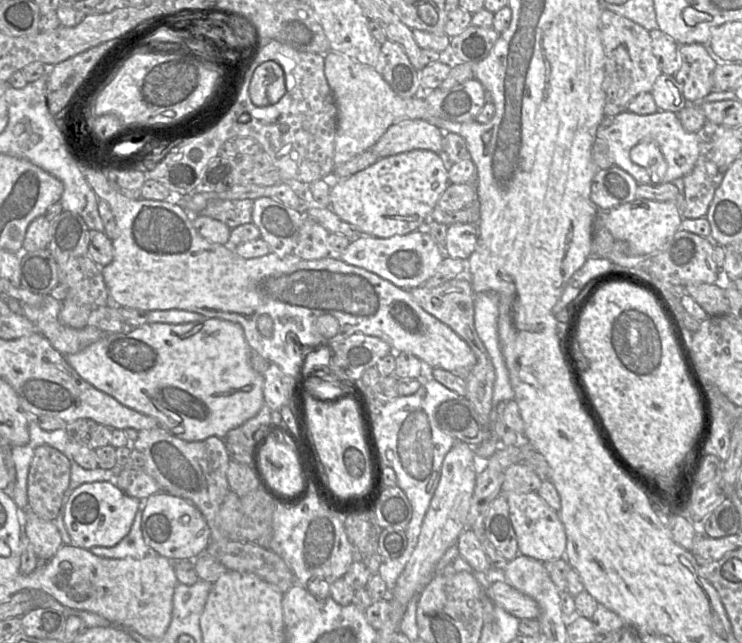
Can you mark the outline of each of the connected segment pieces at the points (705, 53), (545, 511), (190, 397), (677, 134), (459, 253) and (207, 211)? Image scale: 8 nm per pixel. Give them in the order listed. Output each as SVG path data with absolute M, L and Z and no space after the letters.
M699 43L679 46L681 67L674 77L683 87L689 104L700 101L713 90L713 75L718 61L706 45Z
M506 493L509 516L516 534L519 554L531 557L542 563L565 558L567 535L559 513L550 508L537 494Z
M228 320L146 323L128 333L106 333L65 360L95 388L137 412L154 417L162 429L186 441L202 441L212 436L224 438L230 430L255 417L264 405L263 375L252 366L251 347L242 327Z
M658 110L647 115L623 111L606 117L596 137L607 142L614 165L628 172L639 184L672 183L691 172L699 156L697 134L685 130L677 114L671 111Z
M456 223L447 226L445 257L467 260L476 248L479 235L477 224Z
M217 199L208 203L200 213L219 220L230 229L252 222L252 199Z

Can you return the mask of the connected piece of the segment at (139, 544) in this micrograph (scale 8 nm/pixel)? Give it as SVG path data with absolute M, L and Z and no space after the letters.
M146 499L139 502L139 509L134 518L129 533L113 547L93 547L87 549L90 553L108 559L143 559L154 552L144 541L141 532L141 516L145 507Z

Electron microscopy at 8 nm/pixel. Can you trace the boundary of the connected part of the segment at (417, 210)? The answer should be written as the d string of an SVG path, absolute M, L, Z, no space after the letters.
M414 149L379 158L369 167L329 183L330 209L359 233L377 238L405 235L418 230L450 185L448 169L430 150Z

